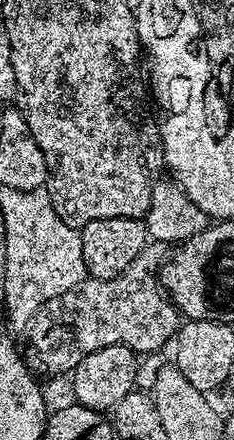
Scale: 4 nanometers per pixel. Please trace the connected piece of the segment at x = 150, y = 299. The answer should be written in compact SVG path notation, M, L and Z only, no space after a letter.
M151 241L120 276L88 276L76 288L48 300L35 312L25 331L30 341L29 361L34 361L46 374L62 374L65 370L73 371L96 348L126 346L139 356L161 351L161 346L173 339L180 325L178 310L162 289L158 275L167 257L167 243Z

